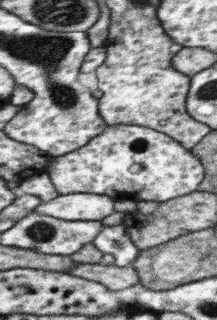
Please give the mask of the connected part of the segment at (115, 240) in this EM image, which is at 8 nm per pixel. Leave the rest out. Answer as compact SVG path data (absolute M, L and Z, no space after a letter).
M124 224L103 227L103 231L97 234L93 245L103 254L113 254L114 265L117 267L130 265L137 259L140 251L133 243L128 228Z

